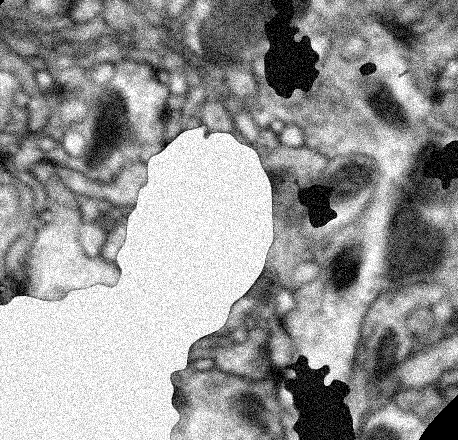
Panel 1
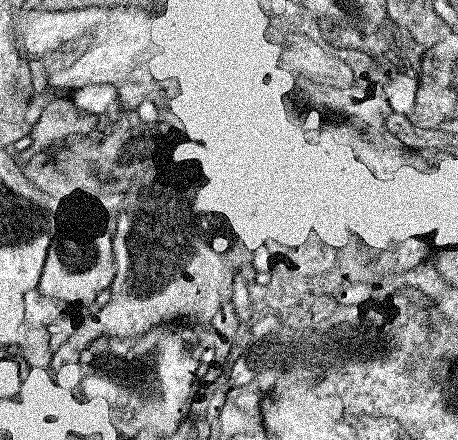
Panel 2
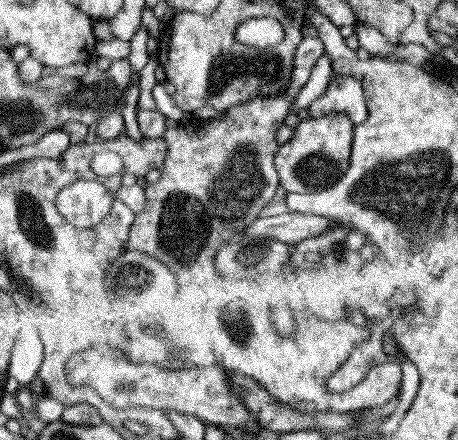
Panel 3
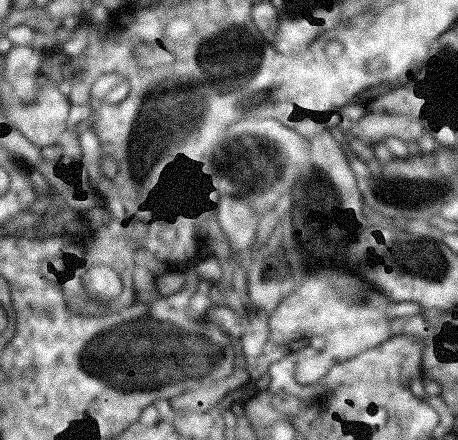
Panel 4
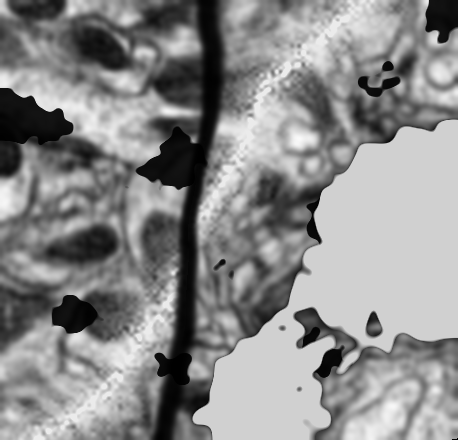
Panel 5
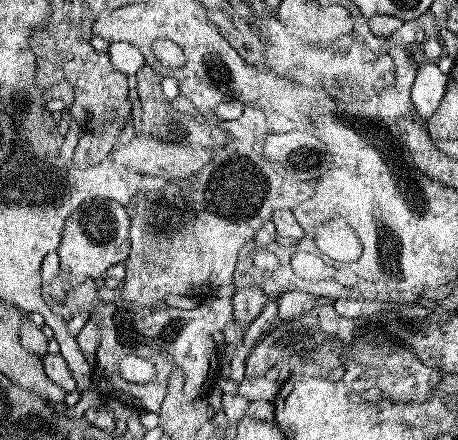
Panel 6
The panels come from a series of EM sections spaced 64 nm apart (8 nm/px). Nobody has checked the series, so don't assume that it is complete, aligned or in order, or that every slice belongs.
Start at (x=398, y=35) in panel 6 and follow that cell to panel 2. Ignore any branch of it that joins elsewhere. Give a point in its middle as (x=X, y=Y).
(x=375, y=44)

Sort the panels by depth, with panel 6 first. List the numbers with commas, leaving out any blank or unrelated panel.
6, 3, 2, 1, 5, 4

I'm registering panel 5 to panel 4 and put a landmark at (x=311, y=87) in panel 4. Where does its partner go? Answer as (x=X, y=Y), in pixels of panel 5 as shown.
(x=126, y=134)

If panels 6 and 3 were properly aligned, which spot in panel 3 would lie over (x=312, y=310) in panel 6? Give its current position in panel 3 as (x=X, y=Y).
(x=88, y=124)

